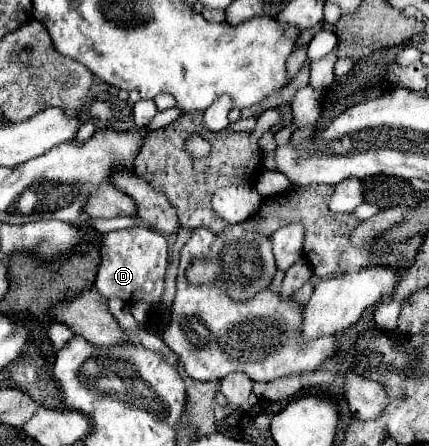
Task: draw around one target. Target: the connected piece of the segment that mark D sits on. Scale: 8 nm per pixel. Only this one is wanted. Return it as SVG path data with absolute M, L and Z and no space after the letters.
M149 227L111 231L103 237L101 265L97 271L95 287L103 297L119 297L125 303L131 303L135 299L157 303L163 293L165 271L167 271L167 241L161 233Z

